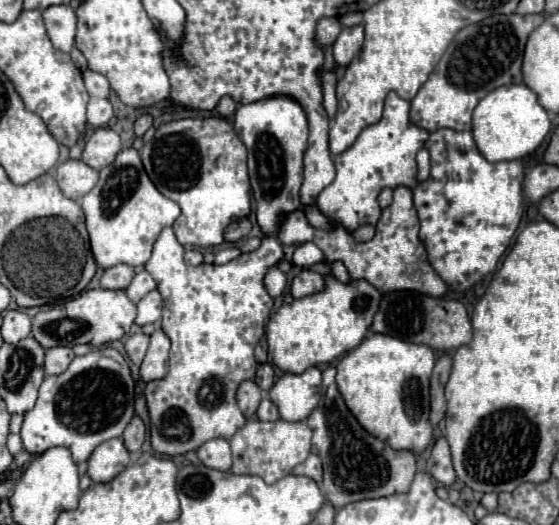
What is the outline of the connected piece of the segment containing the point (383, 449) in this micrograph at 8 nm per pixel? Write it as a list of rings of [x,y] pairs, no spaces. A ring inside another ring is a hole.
[[[326,367],[322,373],[322,399],[306,419],[306,425],[312,429],[312,445],[324,463],[324,487],[328,499],[336,509],[340,509],[352,501],[376,499],[406,491],[416,473],[414,453],[406,449],[396,451],[386,441],[370,435],[346,407],[334,377],[336,369]]]

